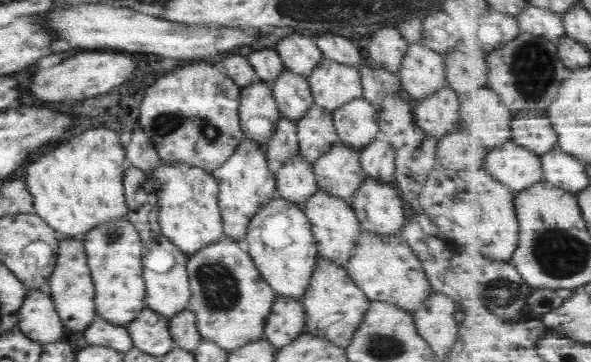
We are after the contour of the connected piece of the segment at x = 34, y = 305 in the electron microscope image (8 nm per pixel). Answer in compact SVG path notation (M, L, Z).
M47 288L28 289L18 310L17 328L42 346L56 343L66 335Z

